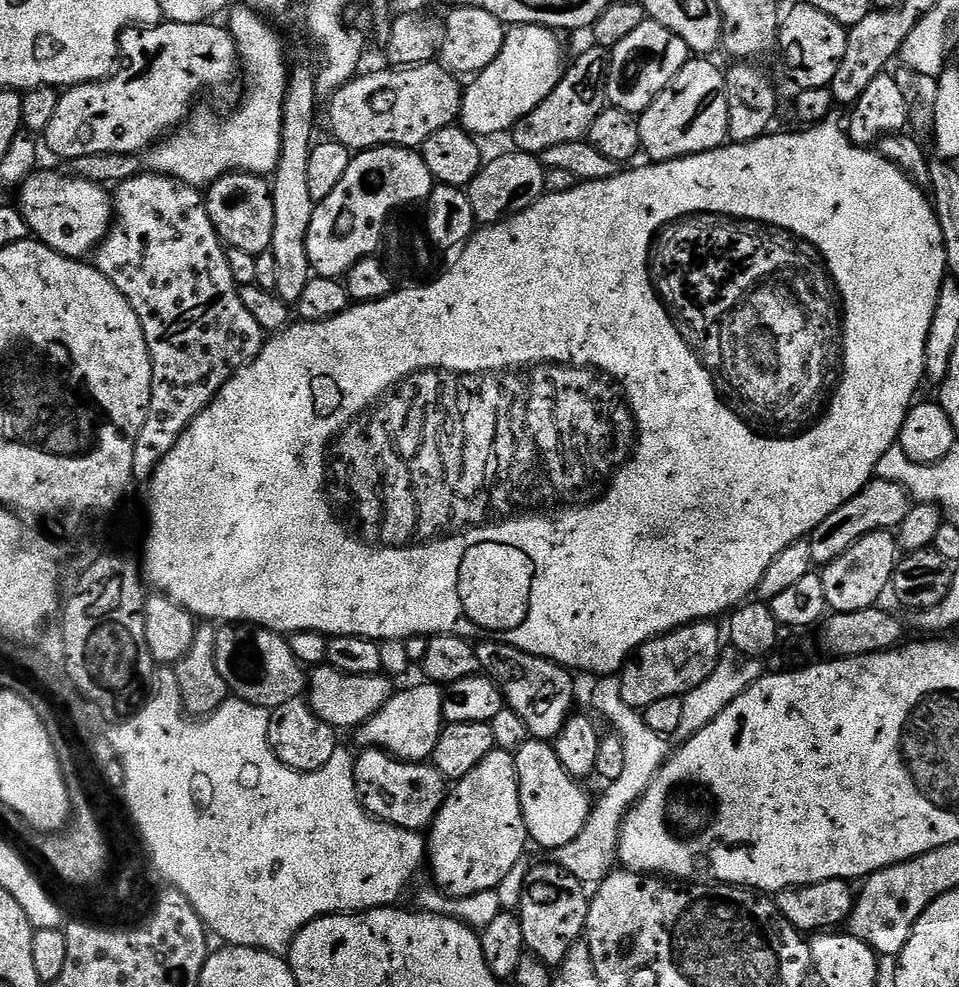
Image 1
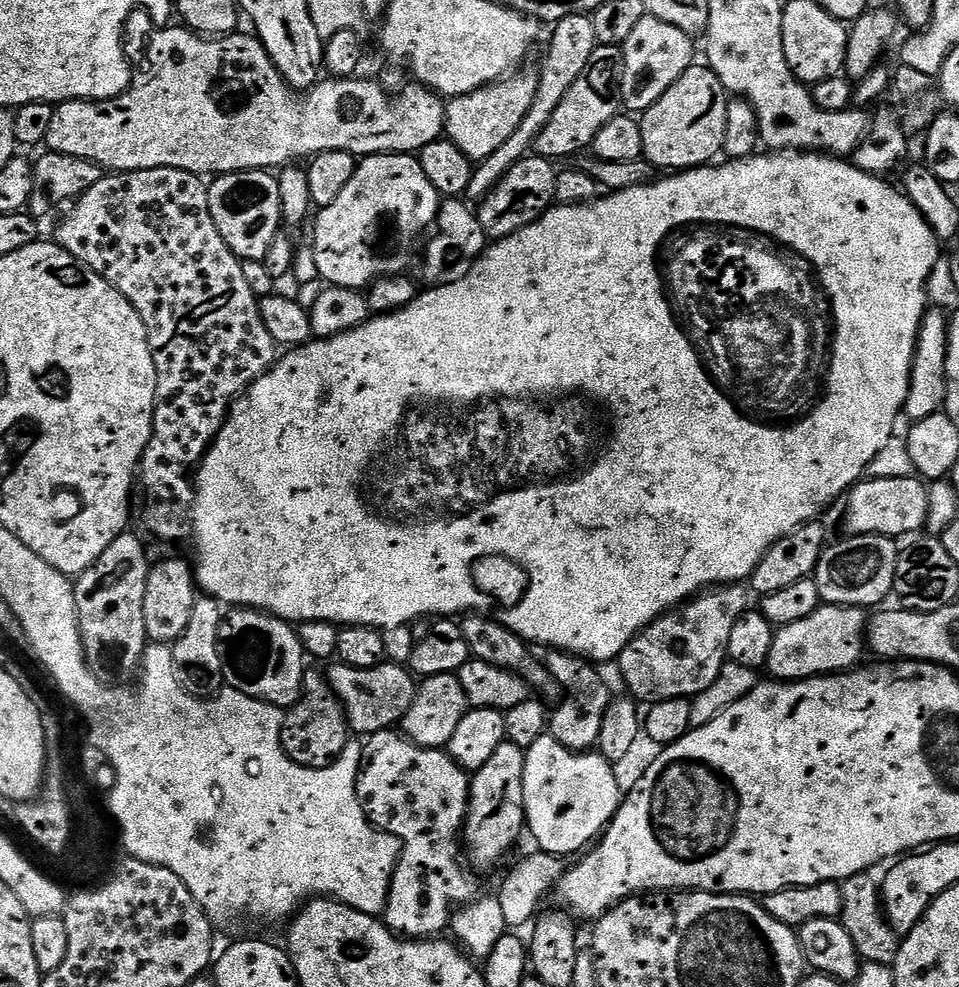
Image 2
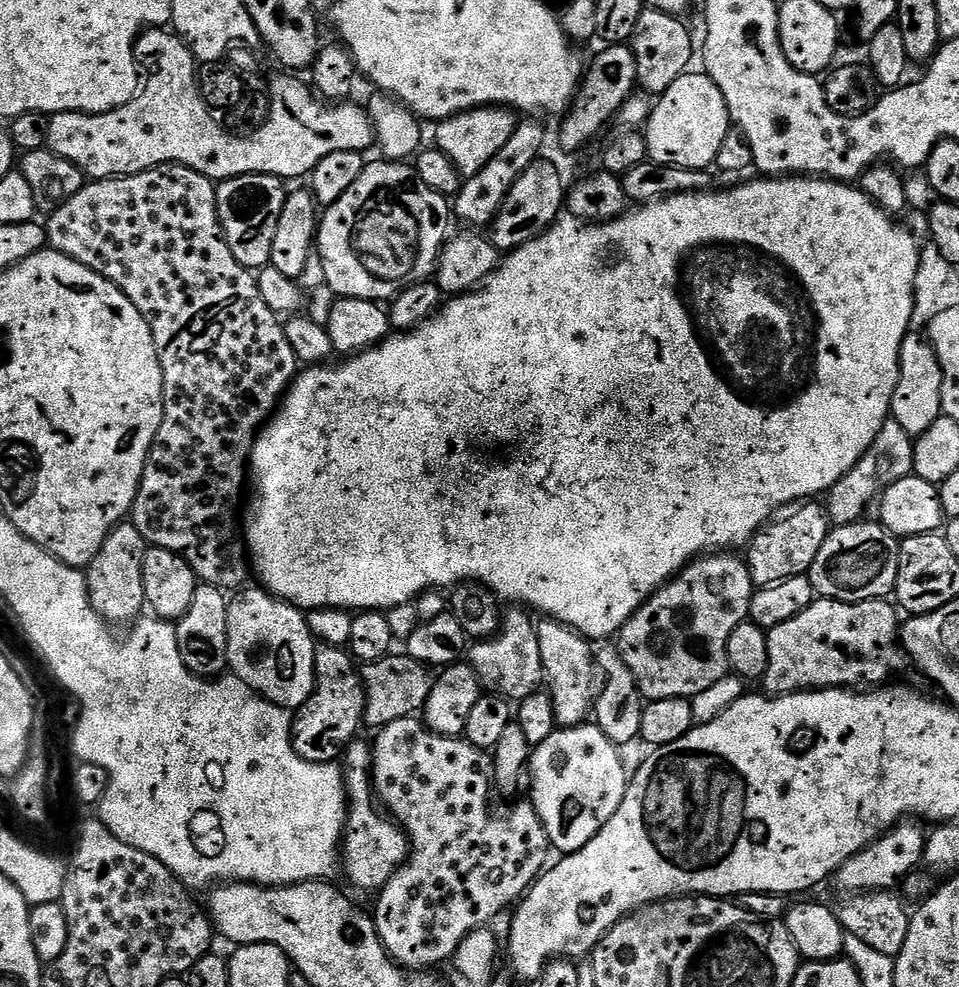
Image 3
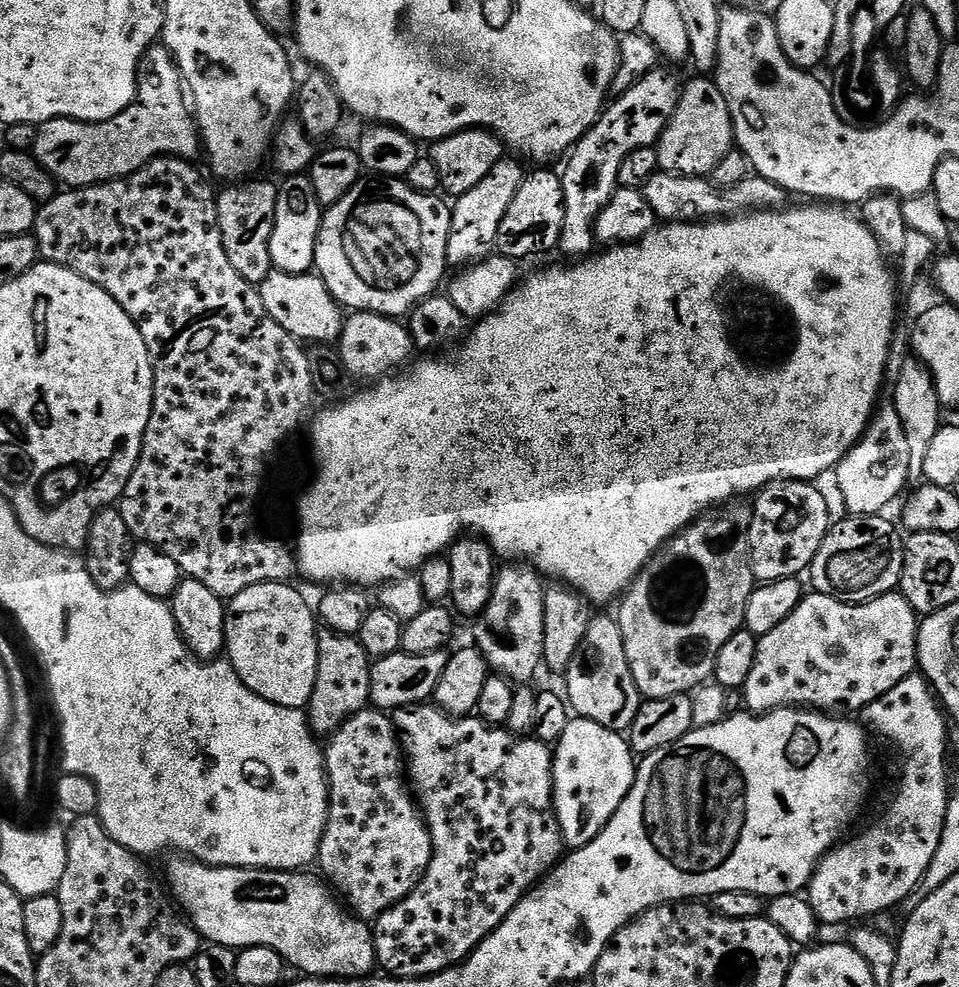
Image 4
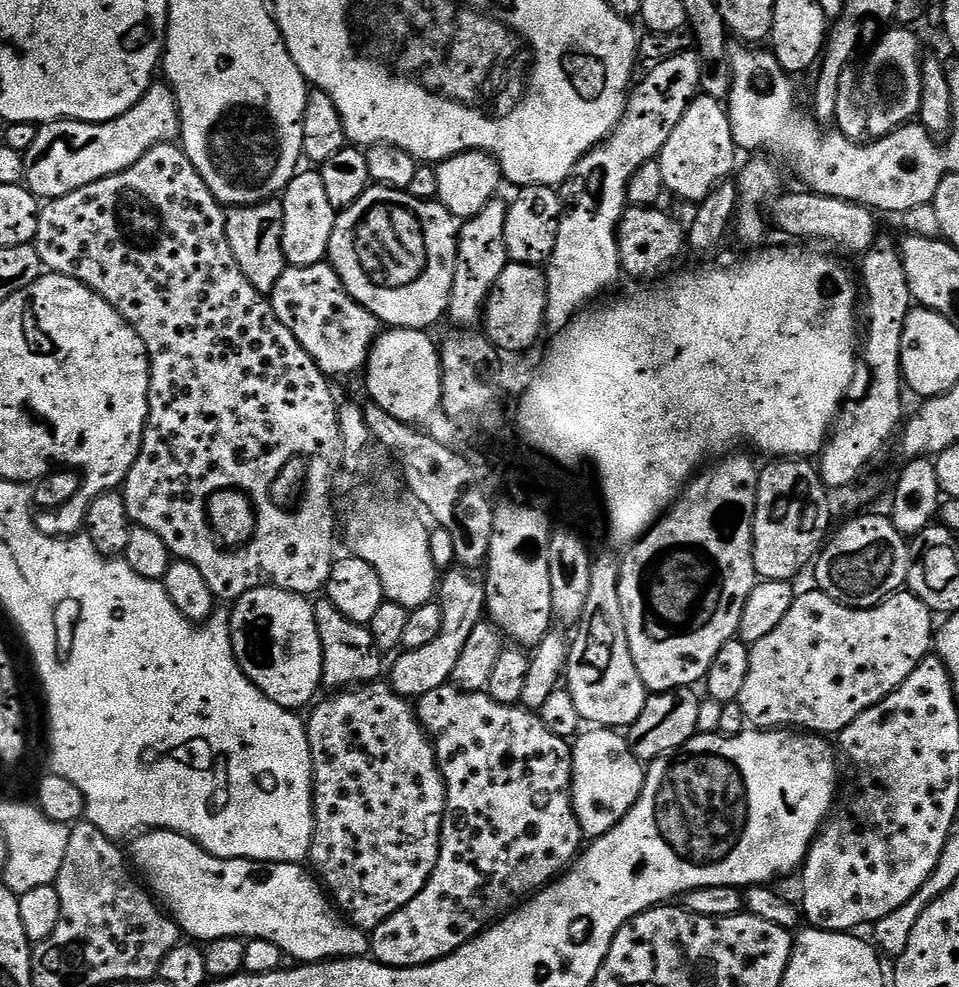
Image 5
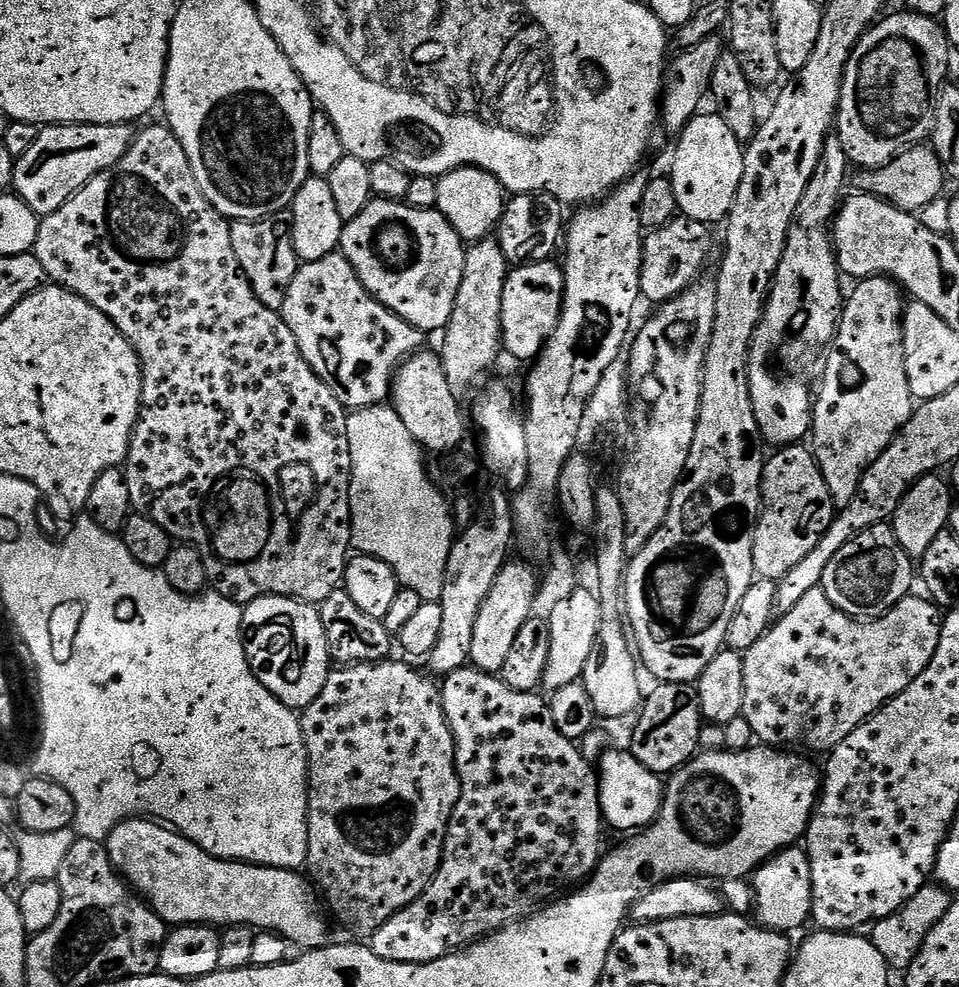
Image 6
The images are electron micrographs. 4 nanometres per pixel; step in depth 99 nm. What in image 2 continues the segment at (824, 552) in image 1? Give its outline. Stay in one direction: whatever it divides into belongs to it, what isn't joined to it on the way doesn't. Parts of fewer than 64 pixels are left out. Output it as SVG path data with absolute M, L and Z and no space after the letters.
M913 474L911 476L895 476L894 478L878 478L877 480L865 478L854 485L847 493L848 505L844 508L844 532L850 536L900 536L911 537L919 533L926 522L928 513L928 484L921 477Z

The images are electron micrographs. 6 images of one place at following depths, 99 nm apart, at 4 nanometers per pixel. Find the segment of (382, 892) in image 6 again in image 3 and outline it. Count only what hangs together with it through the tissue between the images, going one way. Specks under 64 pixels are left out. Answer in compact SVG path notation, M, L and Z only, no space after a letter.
M356 738L344 749L342 757L344 792L348 795L348 817L344 819L342 837L342 872L356 888L379 893L390 882L391 876L402 867L409 856L408 833L378 810L372 786L372 745Z

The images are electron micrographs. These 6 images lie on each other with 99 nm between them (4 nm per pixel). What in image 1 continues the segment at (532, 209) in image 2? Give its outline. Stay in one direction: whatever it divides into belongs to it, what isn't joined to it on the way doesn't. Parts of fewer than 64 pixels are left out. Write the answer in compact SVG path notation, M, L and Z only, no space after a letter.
M511 150L501 156L489 159L480 165L480 172L468 183L467 194L470 198L470 210L474 210L477 225L500 224L512 216L522 214L522 210L532 208L540 197L545 195L544 173L539 155L530 152Z

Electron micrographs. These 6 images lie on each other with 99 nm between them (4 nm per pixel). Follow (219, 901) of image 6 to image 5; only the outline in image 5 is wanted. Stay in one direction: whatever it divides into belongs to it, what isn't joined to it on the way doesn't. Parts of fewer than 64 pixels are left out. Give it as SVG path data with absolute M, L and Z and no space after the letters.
M163 830L145 831L132 842L130 860L135 871L142 877L153 897L176 921L181 933L193 941L211 942L231 936L239 936L245 941L265 940L274 942L274 946L283 950L285 957L292 959L293 956L296 959L293 961L300 964L319 964L321 960L350 960L369 955L370 940L365 929L356 927L337 911L321 881L303 863L268 864L265 860L218 858L197 846L190 838Z

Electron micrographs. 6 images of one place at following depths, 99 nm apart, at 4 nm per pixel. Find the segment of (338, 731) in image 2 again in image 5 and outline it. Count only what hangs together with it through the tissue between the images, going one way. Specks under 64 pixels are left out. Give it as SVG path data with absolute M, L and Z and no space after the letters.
M326 598L317 599L314 604L314 622L318 626L318 638L322 642L322 684L328 690L347 690L362 684L371 684L381 679L380 671L385 671L386 660L379 646L374 642L371 627L358 622L350 622L338 606Z

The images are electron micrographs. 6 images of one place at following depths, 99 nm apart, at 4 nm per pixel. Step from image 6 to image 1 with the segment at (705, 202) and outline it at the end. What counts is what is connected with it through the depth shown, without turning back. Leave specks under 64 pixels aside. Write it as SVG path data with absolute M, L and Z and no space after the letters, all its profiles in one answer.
M689 58L682 66L682 70L650 102L645 112L639 113L640 121L640 147L643 155L652 162L677 160L683 156L693 156L699 152L709 152L721 147L728 140L728 81L725 73L720 73L716 64L711 64L708 58Z

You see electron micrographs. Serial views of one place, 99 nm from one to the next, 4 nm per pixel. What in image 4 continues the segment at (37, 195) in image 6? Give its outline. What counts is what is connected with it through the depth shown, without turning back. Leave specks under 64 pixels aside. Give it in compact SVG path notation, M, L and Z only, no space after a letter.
M149 48L148 53L140 60L138 76L135 100L129 108L122 110L122 114L114 118L104 120L101 124L86 124L83 120L47 120L39 125L34 149L35 158L61 185L69 189L87 188L89 184L127 178L157 158L192 158L195 152L201 151L202 141L196 126L196 117L182 83L180 68L167 48Z

